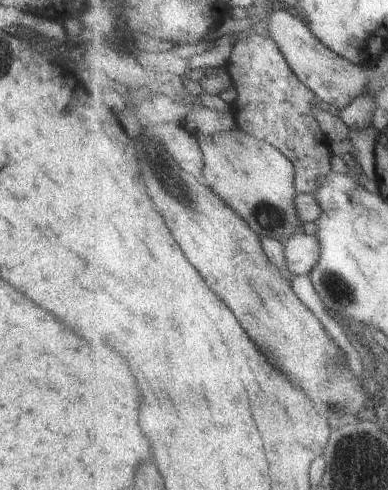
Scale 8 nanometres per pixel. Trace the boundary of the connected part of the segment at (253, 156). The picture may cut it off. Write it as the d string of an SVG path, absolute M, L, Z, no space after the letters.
M248 132L230 135L199 133L197 139L204 152L208 182L234 210L242 212L261 237L270 236L286 244L291 236L300 232L302 221L296 210L297 172L293 160L276 146L258 140Z

